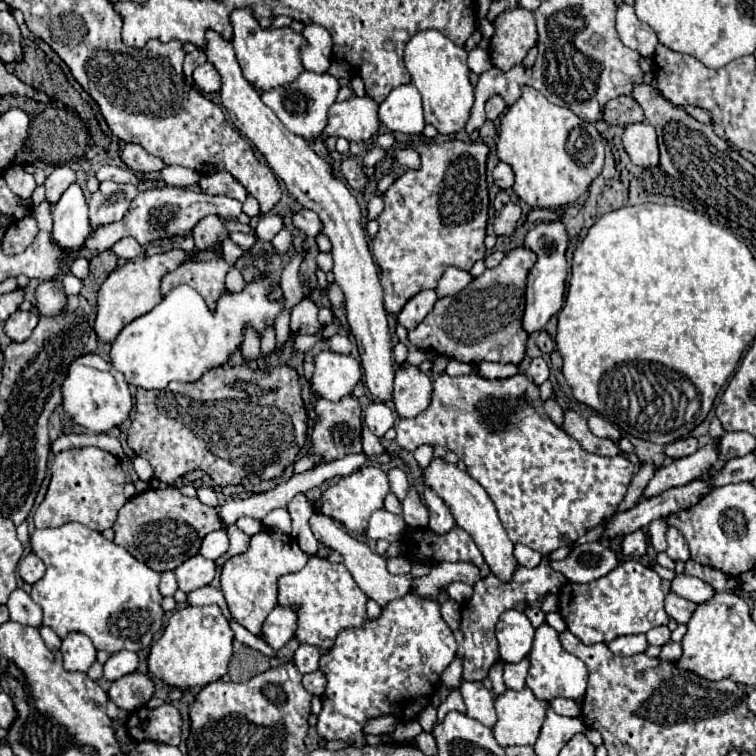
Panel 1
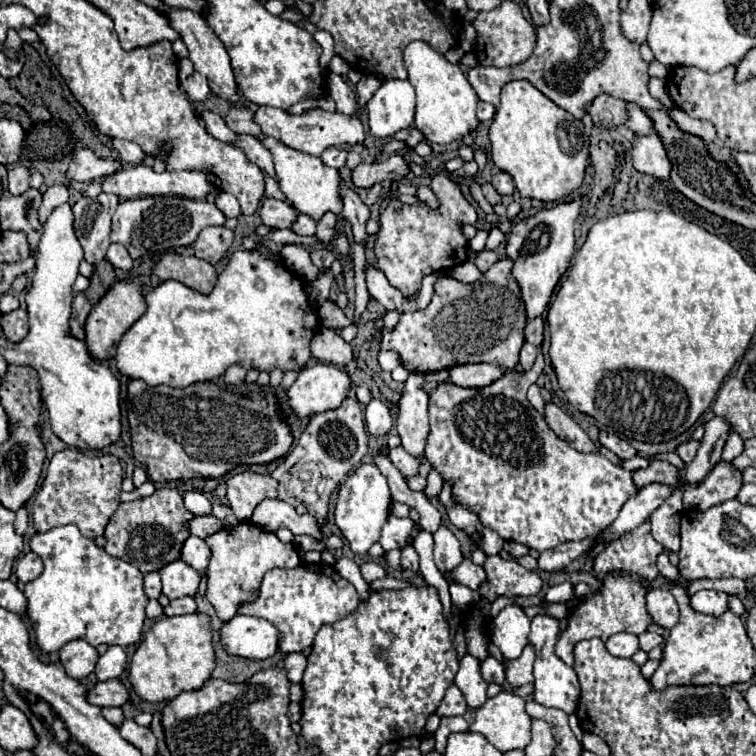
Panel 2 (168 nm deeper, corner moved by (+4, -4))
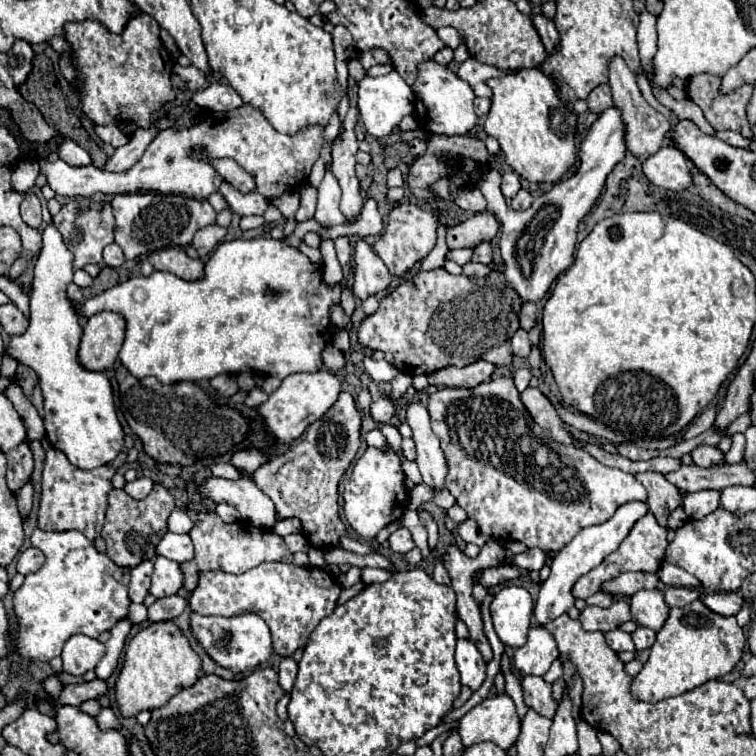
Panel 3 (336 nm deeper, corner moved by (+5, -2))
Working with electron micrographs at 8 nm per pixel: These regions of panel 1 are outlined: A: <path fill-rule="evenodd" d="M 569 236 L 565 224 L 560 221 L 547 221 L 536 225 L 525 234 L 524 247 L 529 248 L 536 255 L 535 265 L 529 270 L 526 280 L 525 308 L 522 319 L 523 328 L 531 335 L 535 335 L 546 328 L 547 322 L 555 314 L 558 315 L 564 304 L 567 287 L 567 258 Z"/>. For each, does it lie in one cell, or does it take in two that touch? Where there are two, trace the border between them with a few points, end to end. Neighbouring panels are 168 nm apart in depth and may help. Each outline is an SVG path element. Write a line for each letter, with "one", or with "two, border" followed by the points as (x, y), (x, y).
A: one

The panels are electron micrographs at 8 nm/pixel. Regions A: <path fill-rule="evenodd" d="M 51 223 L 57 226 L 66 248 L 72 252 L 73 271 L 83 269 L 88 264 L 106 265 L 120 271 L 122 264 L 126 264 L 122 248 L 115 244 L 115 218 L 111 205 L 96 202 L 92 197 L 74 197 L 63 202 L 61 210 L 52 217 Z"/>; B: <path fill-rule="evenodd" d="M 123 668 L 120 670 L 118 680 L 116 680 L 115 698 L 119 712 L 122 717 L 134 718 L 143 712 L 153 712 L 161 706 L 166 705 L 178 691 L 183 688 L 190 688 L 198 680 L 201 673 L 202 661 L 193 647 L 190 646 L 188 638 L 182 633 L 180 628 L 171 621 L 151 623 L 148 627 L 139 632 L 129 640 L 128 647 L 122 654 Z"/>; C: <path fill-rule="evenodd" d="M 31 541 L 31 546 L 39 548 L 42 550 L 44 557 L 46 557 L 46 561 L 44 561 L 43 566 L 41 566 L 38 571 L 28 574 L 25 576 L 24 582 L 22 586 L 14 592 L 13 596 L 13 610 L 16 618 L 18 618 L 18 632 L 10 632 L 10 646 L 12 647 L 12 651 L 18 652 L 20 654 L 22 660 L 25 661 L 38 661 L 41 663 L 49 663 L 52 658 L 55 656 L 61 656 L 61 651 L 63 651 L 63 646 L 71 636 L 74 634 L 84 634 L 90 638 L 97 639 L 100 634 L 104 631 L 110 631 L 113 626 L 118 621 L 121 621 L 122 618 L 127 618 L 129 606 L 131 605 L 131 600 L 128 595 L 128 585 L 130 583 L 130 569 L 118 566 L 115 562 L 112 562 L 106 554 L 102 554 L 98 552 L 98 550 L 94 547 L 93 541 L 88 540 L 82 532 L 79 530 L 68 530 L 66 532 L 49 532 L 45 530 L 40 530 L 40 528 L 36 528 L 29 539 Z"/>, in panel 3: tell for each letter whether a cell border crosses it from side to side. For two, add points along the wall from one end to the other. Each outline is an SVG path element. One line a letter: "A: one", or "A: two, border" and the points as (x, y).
A: two, border (114, 243), (109, 243), (102, 250), (103, 264)
B: one
C: one

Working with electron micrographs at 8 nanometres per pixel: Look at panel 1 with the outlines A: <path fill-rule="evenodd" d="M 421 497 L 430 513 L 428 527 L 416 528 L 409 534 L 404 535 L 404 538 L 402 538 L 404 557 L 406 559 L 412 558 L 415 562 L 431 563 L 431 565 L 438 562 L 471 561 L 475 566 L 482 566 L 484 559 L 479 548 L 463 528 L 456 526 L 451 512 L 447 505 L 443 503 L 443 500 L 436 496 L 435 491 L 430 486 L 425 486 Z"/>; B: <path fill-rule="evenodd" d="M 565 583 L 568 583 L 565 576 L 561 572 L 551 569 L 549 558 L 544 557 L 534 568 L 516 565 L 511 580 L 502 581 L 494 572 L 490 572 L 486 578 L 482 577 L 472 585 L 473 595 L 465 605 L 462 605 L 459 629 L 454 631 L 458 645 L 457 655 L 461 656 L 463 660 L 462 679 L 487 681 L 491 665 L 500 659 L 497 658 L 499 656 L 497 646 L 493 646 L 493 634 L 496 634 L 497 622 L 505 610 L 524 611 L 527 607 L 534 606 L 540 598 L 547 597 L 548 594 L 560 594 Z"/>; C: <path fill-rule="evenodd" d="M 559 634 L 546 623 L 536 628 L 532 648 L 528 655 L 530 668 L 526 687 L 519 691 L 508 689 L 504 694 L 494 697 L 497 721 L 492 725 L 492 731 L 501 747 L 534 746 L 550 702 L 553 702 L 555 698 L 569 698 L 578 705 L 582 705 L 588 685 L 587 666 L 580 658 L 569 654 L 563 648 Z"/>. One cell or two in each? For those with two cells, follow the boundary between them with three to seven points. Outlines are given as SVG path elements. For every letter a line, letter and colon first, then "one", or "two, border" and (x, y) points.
A: two, border (428, 526), (438, 534), (447, 533), (455, 526)
B: one
C: two, border (526, 687), (538, 699), (549, 703)

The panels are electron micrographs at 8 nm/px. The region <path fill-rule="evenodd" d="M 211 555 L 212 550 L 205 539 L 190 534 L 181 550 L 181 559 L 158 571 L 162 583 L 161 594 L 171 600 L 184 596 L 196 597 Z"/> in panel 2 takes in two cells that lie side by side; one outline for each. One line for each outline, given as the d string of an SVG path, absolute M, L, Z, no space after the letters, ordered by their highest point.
M189 535L189 538L185 540L183 550L181 550L181 560L193 566L199 573L206 573L208 568L208 561L211 559L212 550L208 548L205 539L199 538L199 536Z
M177 560L158 571L162 583L161 594L175 600L184 596L196 597L202 573L183 560Z

